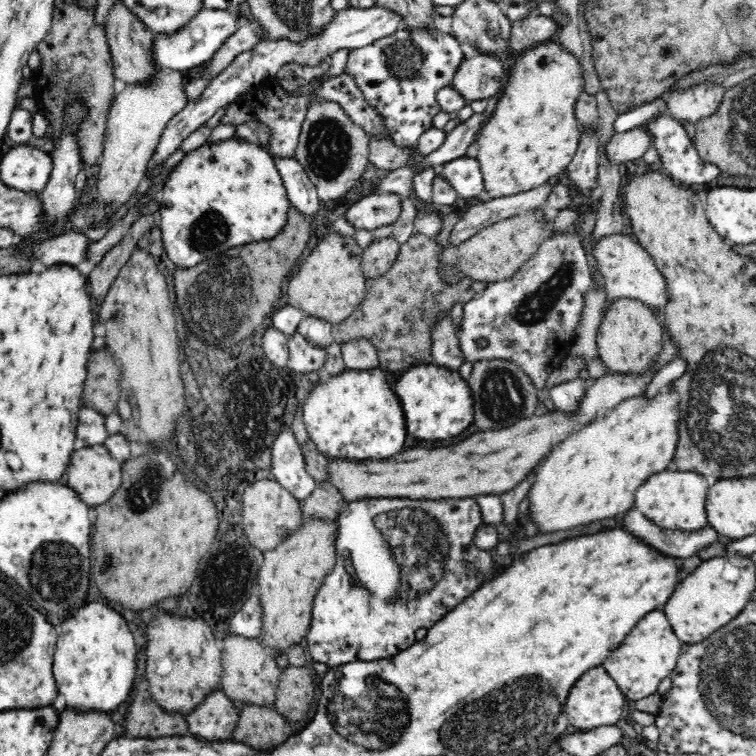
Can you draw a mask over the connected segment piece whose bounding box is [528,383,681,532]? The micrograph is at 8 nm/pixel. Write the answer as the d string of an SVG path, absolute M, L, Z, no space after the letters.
M672 383L666 384L666 387L660 388L654 396L642 393L640 396L632 396L617 404L614 408L604 413L603 417L596 417L589 420L586 424L572 431L561 443L558 443L548 454L548 459L538 466L536 471L534 484L530 488L528 496L530 496L530 517L540 525L540 532L556 532L556 530L570 530L570 528L578 528L583 524L589 524L594 520L602 520L602 518L614 518L616 514L622 516L620 512L626 513L633 506L636 489L648 478L652 473L662 472L672 466L672 460L675 458L675 450L678 446L679 434L678 424L680 420L681 395Z

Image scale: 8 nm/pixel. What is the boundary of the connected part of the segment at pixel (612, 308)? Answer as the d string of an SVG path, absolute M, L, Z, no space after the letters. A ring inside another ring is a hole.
M615 298L611 300L598 325L596 344L599 359L613 373L641 373L648 370L652 360L662 348L662 321L655 309L638 299Z

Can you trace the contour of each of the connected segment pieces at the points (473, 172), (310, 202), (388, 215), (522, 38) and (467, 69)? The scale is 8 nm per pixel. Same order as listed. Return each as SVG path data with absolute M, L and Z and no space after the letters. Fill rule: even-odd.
M458 158L439 166L437 171L459 194L461 200L477 200L485 195L483 174L476 158Z
M270 153L270 155L280 175L289 202L304 215L314 214L320 200L304 167L293 156L282 157L276 153Z
M373 192L350 205L344 216L354 228L373 231L398 220L402 212L402 200L396 193Z
M536 10L511 22L507 46L515 54L524 52L532 45L555 40L560 31L560 22L556 17L540 15Z
M475 50L472 56L464 56L460 61L451 86L468 102L497 96L507 74L502 64L502 58Z

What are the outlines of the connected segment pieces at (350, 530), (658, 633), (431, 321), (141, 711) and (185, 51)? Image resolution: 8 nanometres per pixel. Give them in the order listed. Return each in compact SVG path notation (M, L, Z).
M473 498L354 500L344 506L336 521L335 565L318 587L313 600L312 620L305 634L312 662L324 662L335 667L394 656L417 641L414 632L418 628L430 628L454 610L464 597L494 578L488 550L474 545L474 530L483 522Z
M654 610L644 616L644 620L636 624L636 628L632 628L632 632L628 633L616 650L608 654L602 665L625 696L633 701L640 700L656 693L660 680L671 676L682 646L683 642L674 632L666 613Z
M413 232L408 240L400 245L397 257L392 261L388 270L377 277L366 278L366 292L364 300L354 310L355 315L346 317L346 320L331 324L332 339L334 343L342 344L357 339L370 341L372 348L376 349L376 357L378 357L378 367L380 367L386 375L394 372L406 372L414 366L434 364L432 357L433 348L433 326L438 323L444 316L448 316L454 308L454 304L468 304L468 300L483 296L484 290L490 286L490 281L474 280L468 275L457 272L455 282L448 283L442 273L440 273L440 256L444 247L438 243L437 239L433 239L423 234Z
M146 680L134 682L132 702L125 714L125 734L130 736L172 736L188 733L188 721L180 711L166 711L148 692Z
M200 9L190 20L171 33L156 33L151 44L151 64L158 69L174 69L191 73L212 56L225 38L236 30L236 9Z

